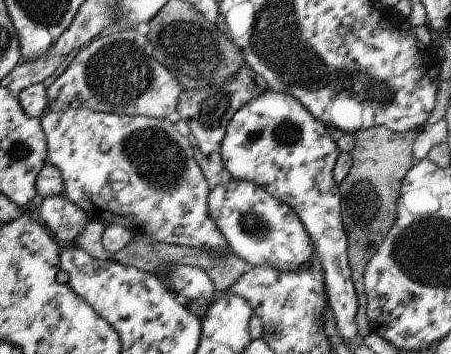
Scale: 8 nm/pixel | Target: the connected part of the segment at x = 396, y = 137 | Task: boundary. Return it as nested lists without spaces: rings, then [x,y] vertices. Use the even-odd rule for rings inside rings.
[[[382,126],[355,131],[352,167],[349,174],[339,185],[343,197],[341,216],[348,237],[348,263],[352,269],[352,281],[359,297],[359,310],[356,323],[359,325],[360,338],[372,334],[371,321],[368,319],[368,297],[364,288],[364,274],[373,255],[385,235],[396,222],[396,207],[399,205],[400,191],[404,179],[415,166],[415,144],[419,130],[393,132]]]

